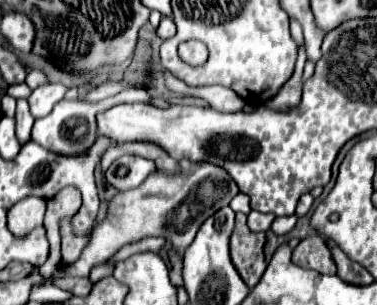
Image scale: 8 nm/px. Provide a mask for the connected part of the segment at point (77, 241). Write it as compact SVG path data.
M69 219L61 223L61 253L63 253L63 263L69 265L79 257L83 251L83 245L87 245L87 237L75 237L71 231Z

